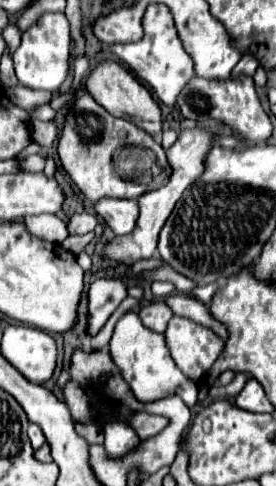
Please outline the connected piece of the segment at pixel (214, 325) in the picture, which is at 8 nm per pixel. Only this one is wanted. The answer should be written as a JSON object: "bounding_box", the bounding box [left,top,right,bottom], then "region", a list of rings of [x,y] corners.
{"bounding_box":[166,294,226,340],"region":[[[170,294],[170,296],[166,298],[166,302],[170,302],[172,310],[174,310],[178,316],[184,316],[184,318],[190,318],[190,320],[194,320],[194,322],[198,322],[198,324],[204,324],[204,326],[212,328],[218,336],[222,336],[222,338],[226,340],[226,328],[224,328],[218,320],[214,320],[214,318],[210,316],[208,308],[206,308],[200,300],[192,298],[192,296],[188,296],[188,294]]]}

